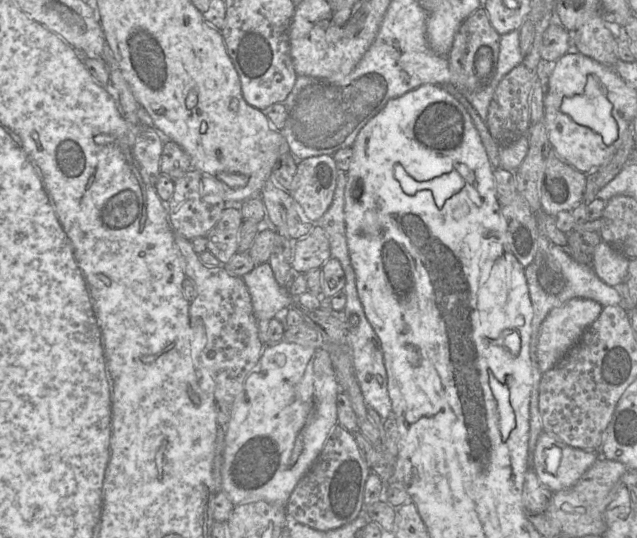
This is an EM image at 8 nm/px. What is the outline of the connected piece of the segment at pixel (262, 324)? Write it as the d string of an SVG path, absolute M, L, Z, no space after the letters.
M269 262L256 265L241 278L250 293L259 338L265 345L269 342L270 320L276 316L284 326L286 324L285 311L291 307L300 307L298 299L292 297L285 287L278 284Z

